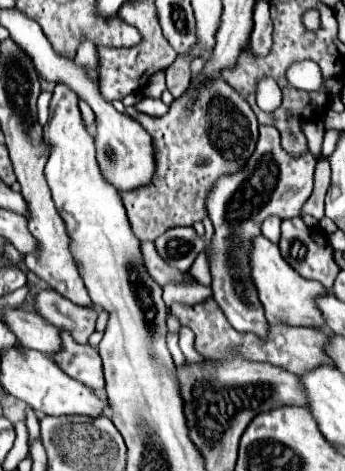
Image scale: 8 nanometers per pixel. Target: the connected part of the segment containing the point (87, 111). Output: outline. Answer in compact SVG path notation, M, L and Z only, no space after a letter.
M80 101L80 111L82 111L82 119L84 119L84 125L86 125L88 133L96 135L96 117L94 117L94 111L84 101Z

